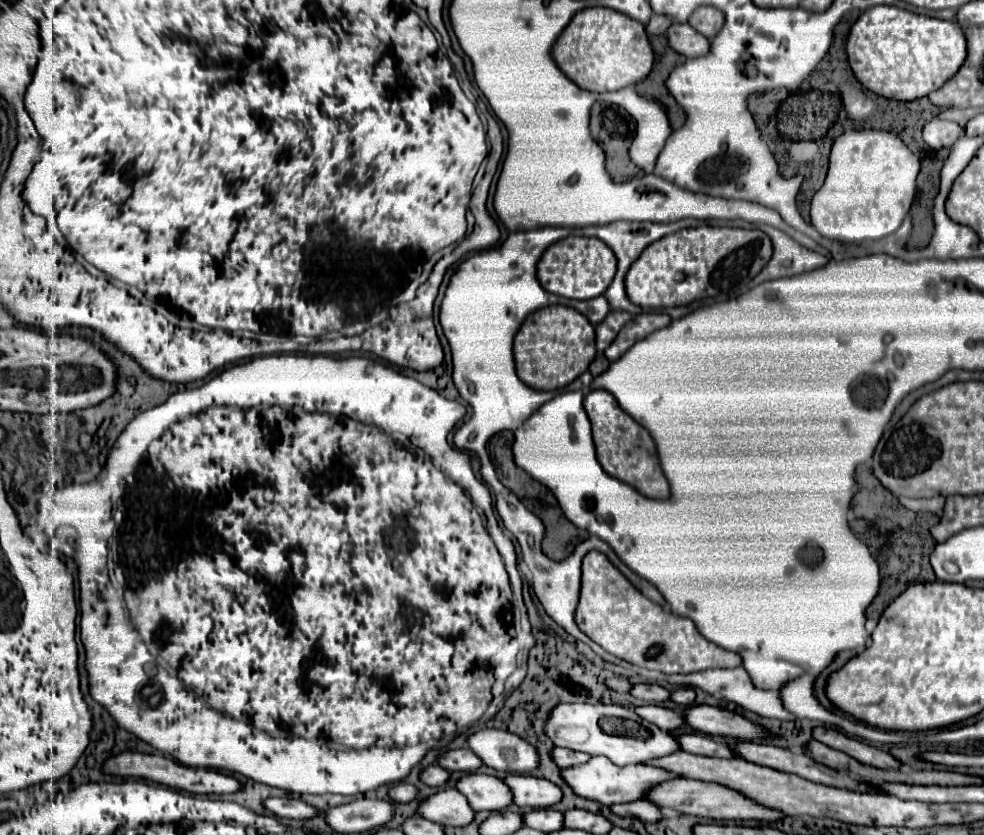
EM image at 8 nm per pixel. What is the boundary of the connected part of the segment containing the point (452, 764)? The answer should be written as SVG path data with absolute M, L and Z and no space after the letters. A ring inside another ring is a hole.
M462 748L462 750L450 750L444 756L440 756L438 764L450 772L454 770L462 770L462 772L478 772L478 768L484 766L484 762L470 750L470 748Z

